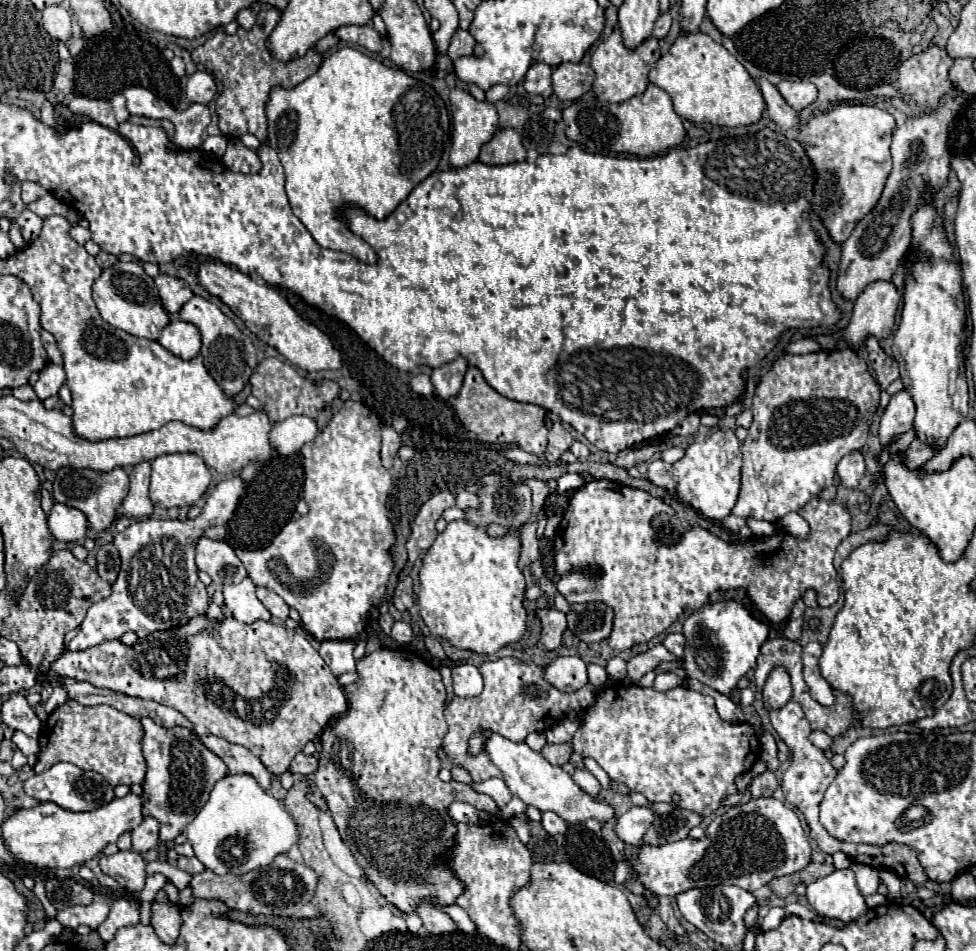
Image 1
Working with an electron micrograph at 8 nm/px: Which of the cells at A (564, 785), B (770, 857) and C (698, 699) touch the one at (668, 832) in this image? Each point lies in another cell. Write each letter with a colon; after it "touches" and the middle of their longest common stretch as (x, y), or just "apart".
A: apart
B: touches (664, 844)
C: touches (689, 811)

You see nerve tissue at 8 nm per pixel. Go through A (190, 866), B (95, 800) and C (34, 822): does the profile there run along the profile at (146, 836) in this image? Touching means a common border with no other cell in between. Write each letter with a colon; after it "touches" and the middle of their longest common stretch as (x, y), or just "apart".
A: apart
B: apart
C: touches (137, 826)

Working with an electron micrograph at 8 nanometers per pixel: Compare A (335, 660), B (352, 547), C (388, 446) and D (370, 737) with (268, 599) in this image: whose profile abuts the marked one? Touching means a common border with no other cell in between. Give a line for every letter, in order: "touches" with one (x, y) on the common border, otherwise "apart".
A: apart
B: touches (276, 593)
C: apart
D: apart

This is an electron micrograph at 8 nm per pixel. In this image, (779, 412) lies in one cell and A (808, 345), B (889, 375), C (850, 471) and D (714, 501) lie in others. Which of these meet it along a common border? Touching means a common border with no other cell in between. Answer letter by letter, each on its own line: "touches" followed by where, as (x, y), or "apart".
A: touches (800, 354)
B: touches (880, 392)
C: touches (843, 457)
D: touches (740, 478)

